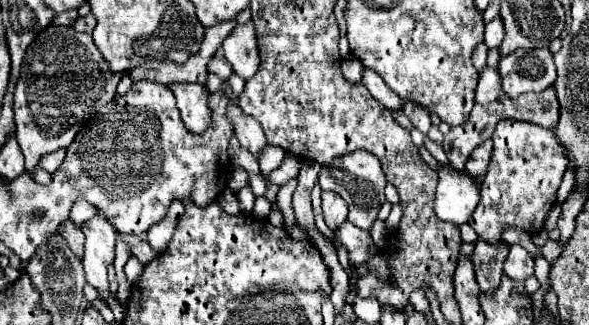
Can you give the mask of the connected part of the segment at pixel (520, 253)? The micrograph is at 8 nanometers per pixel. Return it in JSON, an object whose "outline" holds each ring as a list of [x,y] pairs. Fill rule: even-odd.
{"outline":[[[511,246],[509,256],[505,260],[505,266],[503,266],[503,272],[511,280],[525,282],[529,276],[533,276],[533,258],[531,258],[531,254],[521,246]]]}

